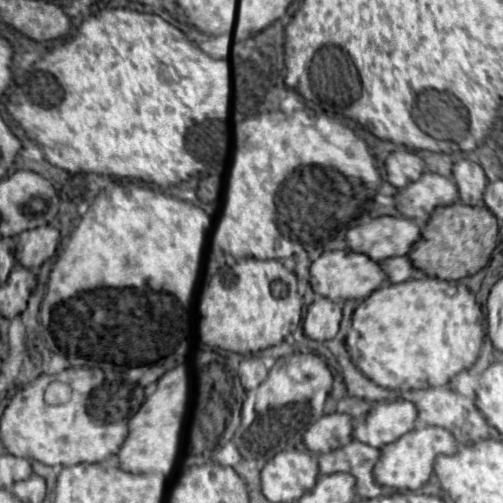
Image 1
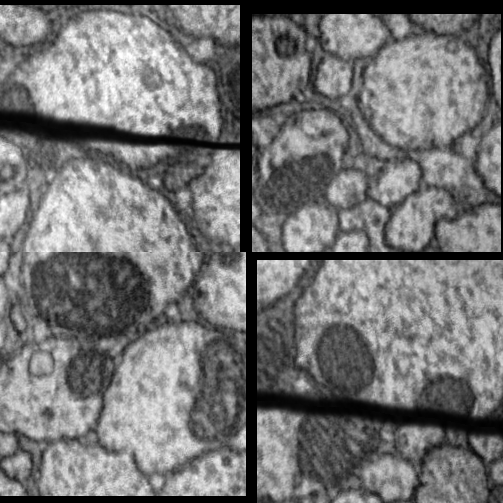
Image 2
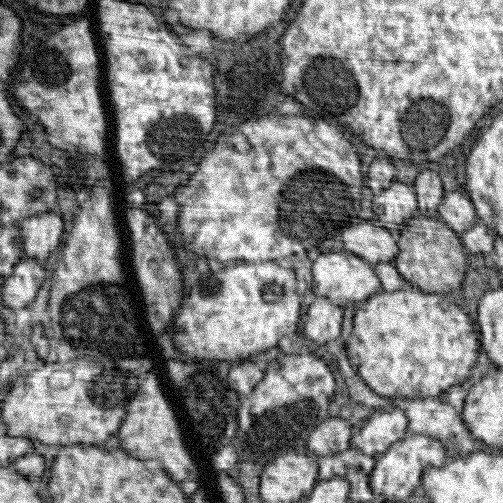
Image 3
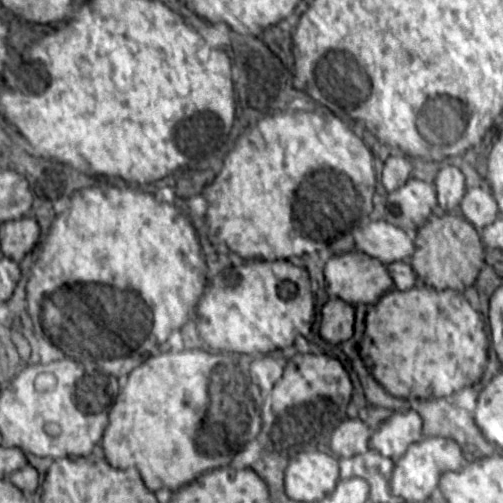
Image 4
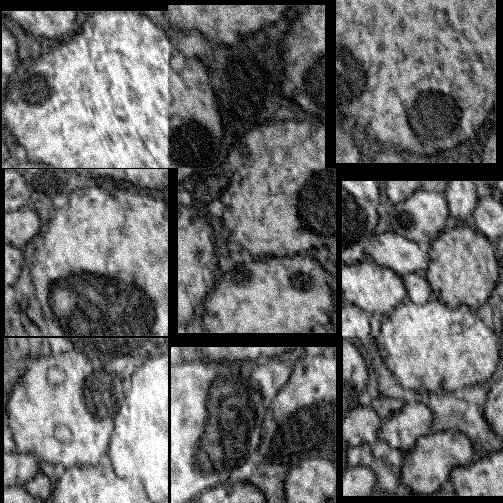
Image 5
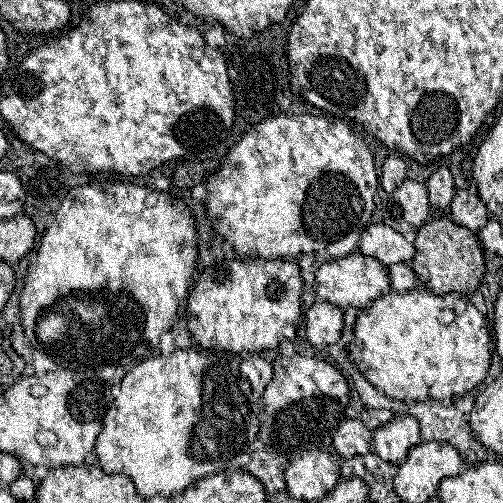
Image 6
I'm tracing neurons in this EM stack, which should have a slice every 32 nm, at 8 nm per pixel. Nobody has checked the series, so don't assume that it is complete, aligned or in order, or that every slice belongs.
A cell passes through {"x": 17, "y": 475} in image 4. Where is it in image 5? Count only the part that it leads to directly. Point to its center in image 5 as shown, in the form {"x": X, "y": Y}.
{"x": 39, "y": 487}

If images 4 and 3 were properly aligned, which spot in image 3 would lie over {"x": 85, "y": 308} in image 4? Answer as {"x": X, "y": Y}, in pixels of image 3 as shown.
{"x": 106, "y": 311}

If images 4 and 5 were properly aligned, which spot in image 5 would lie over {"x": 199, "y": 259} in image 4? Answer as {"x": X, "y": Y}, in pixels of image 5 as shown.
{"x": 212, "y": 258}

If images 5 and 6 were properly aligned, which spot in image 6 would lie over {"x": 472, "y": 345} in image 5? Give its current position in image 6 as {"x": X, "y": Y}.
{"x": 464, "y": 350}

